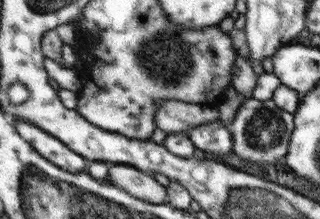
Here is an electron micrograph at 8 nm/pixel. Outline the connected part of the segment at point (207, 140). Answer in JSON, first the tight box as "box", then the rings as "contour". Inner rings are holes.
{"box":[187,119,234,158],"contour":[[[219,119],[190,128],[187,136],[199,150],[218,154],[222,158],[234,152],[232,134]]]}

